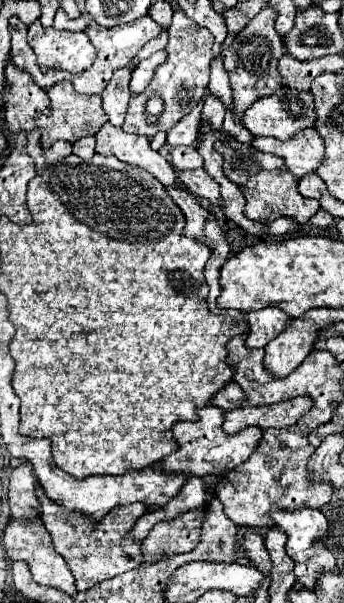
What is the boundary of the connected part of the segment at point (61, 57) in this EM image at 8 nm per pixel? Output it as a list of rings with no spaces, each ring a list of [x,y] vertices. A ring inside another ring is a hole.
[[[40,20],[32,22],[28,28],[28,44],[36,54],[36,64],[46,68],[60,68],[68,72],[88,70],[94,62],[94,46],[88,34],[66,32],[58,28],[44,28]]]

